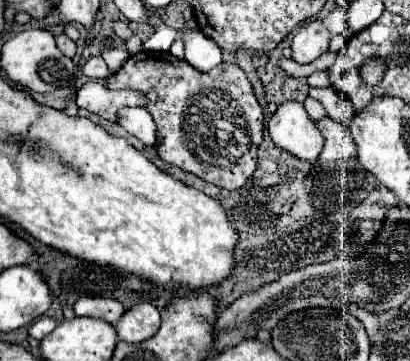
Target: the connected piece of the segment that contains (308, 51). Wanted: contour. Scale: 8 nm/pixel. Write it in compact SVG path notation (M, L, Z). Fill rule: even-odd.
M310 21L300 27L300 31L294 35L292 51L294 61L298 63L312 63L316 57L328 51L328 43L332 39L332 33L326 29L322 21Z

